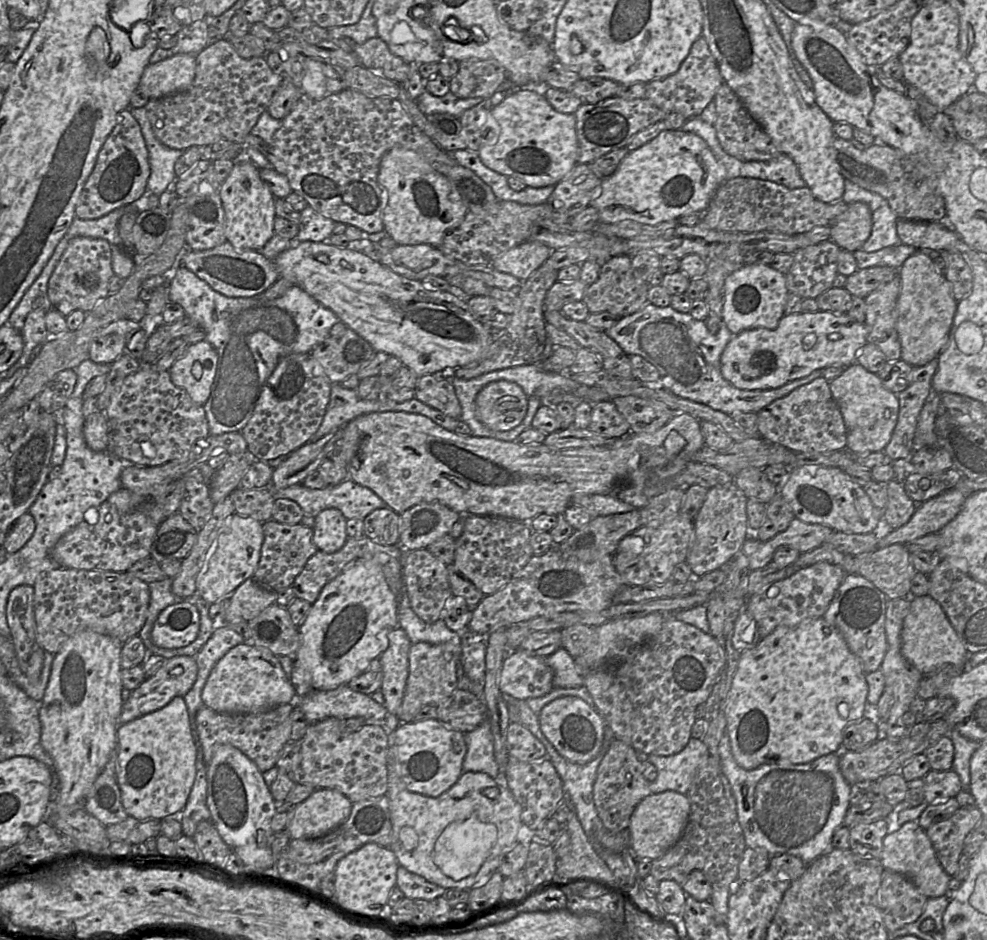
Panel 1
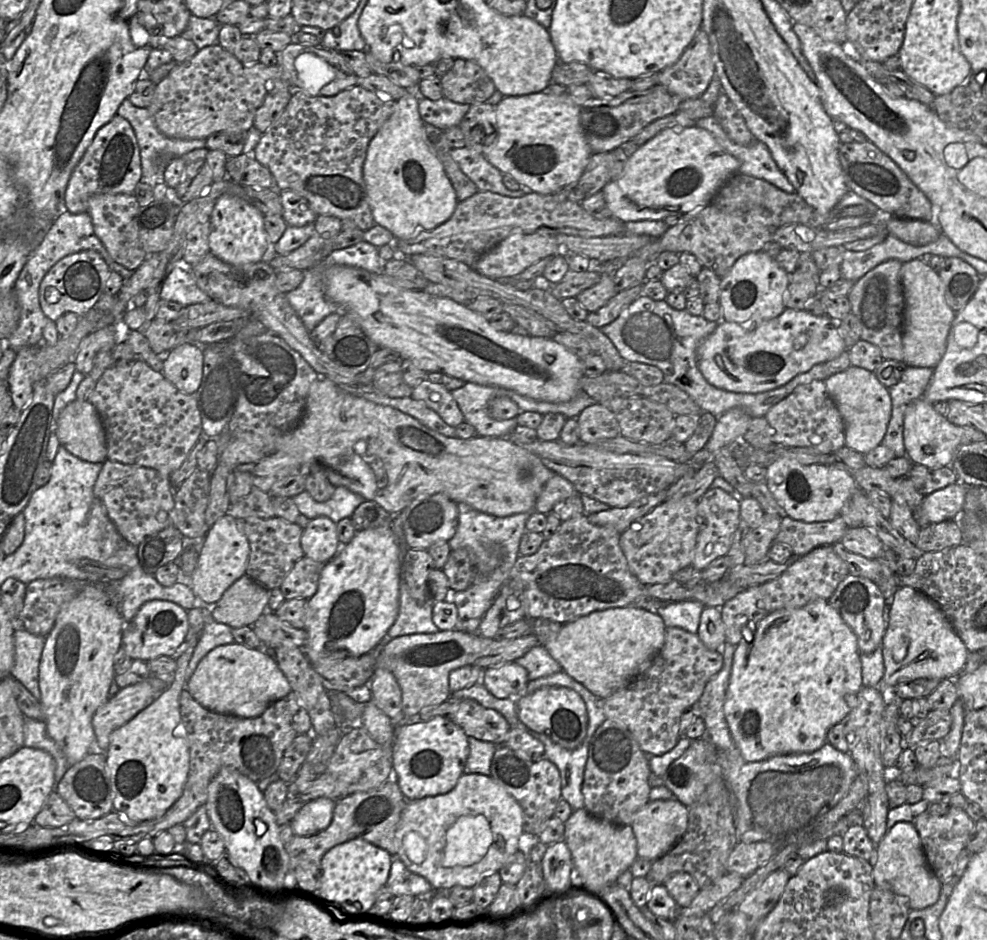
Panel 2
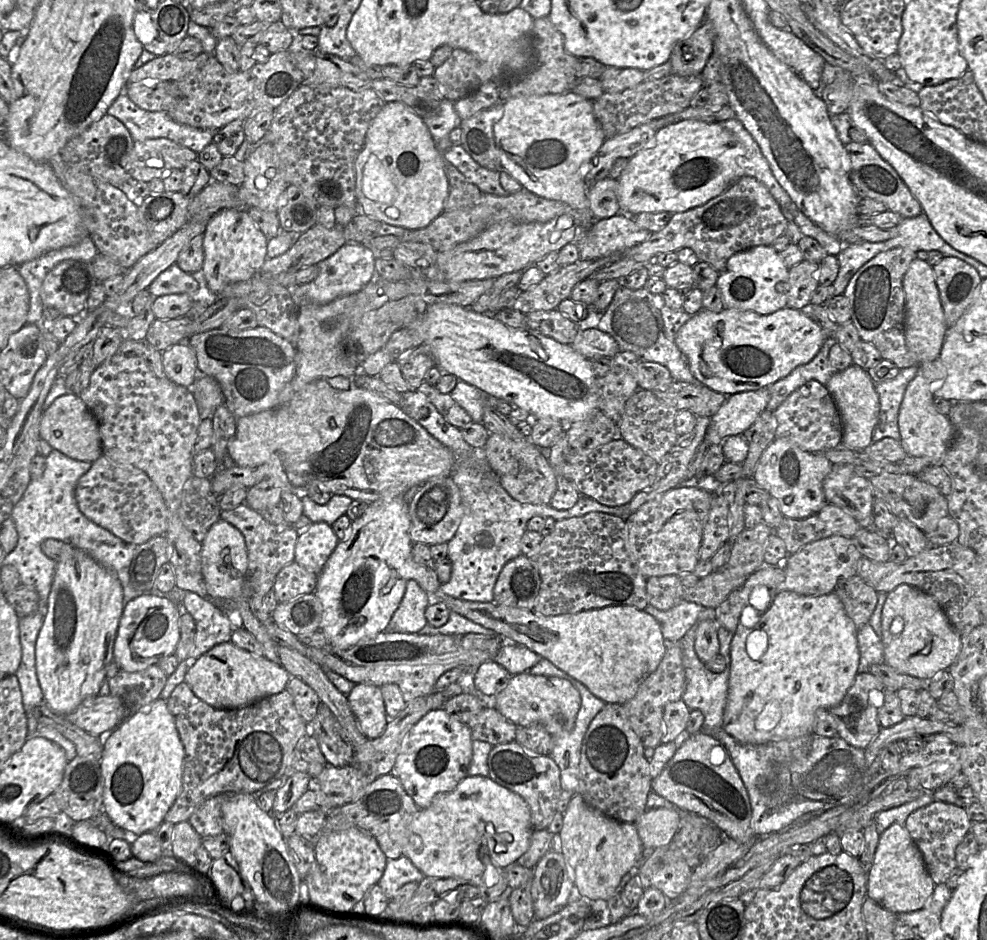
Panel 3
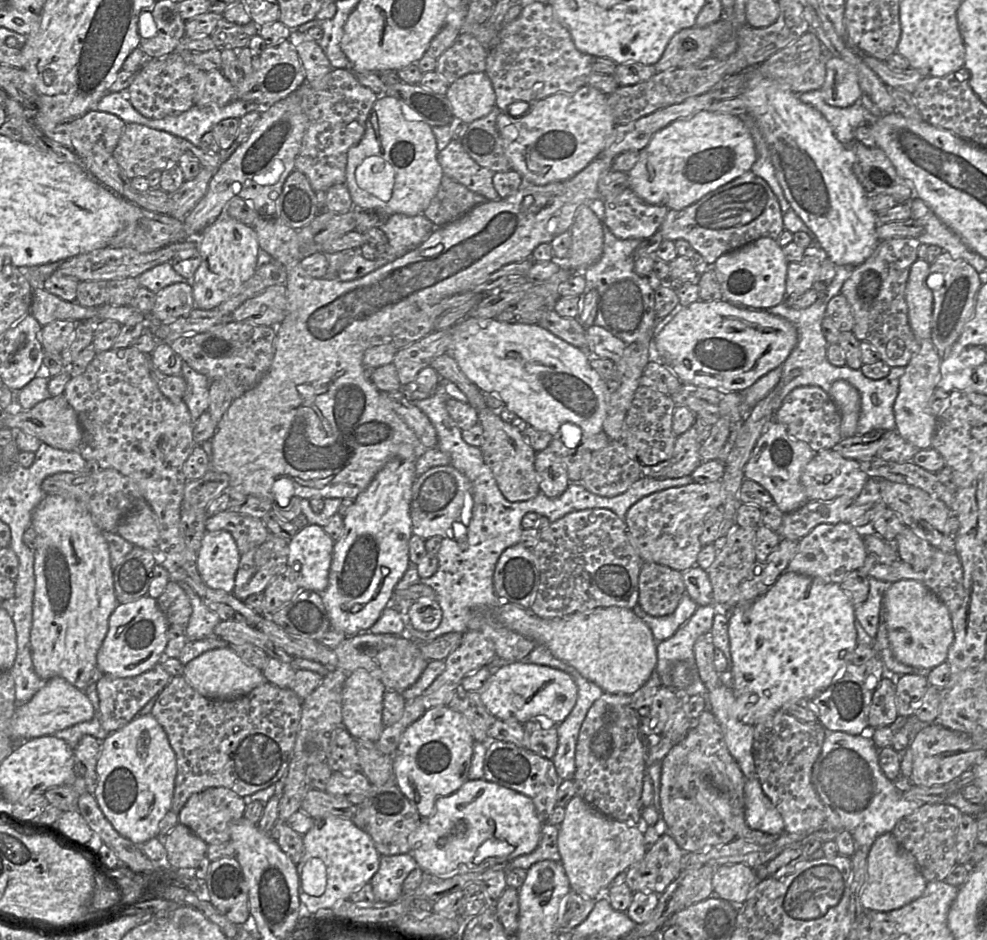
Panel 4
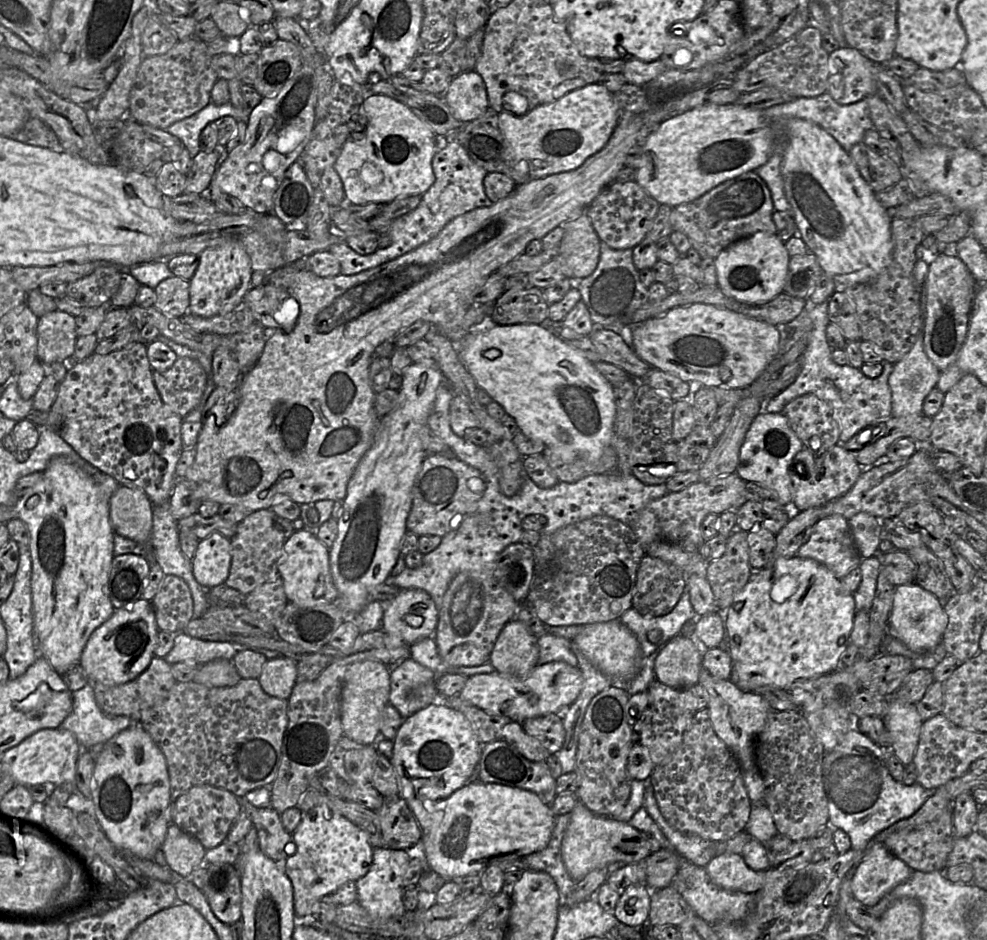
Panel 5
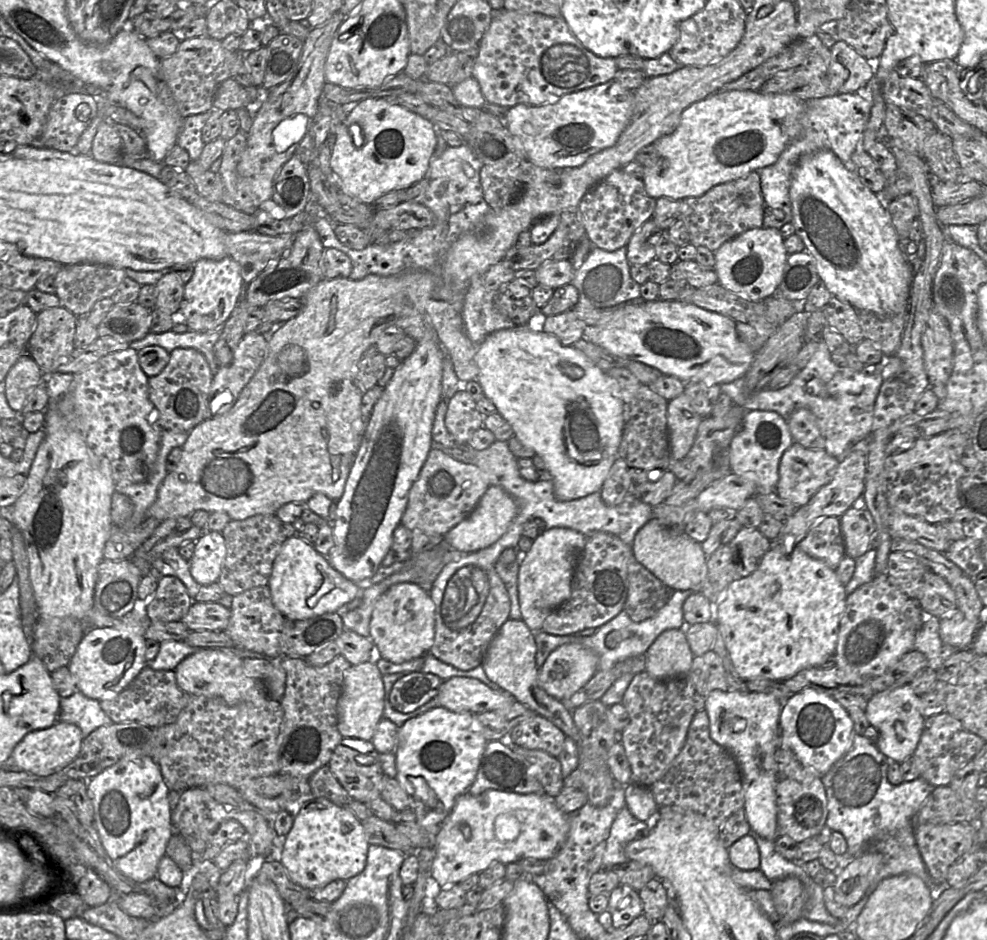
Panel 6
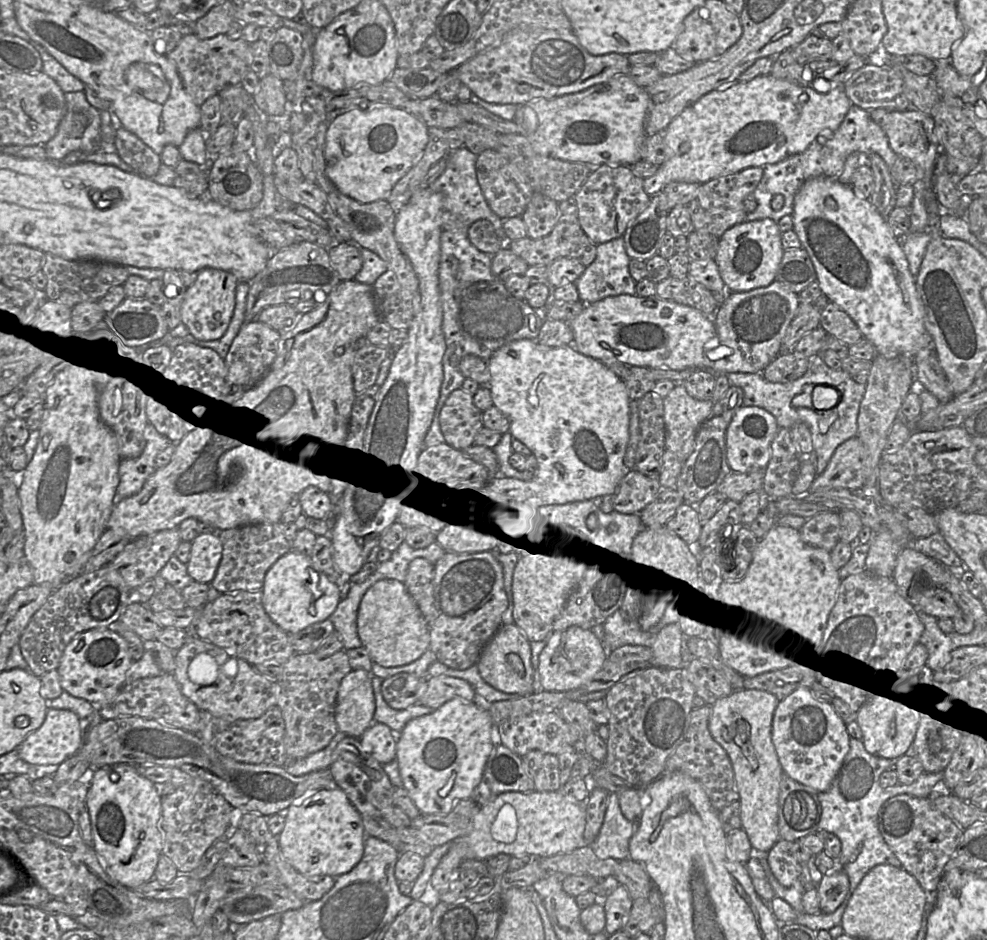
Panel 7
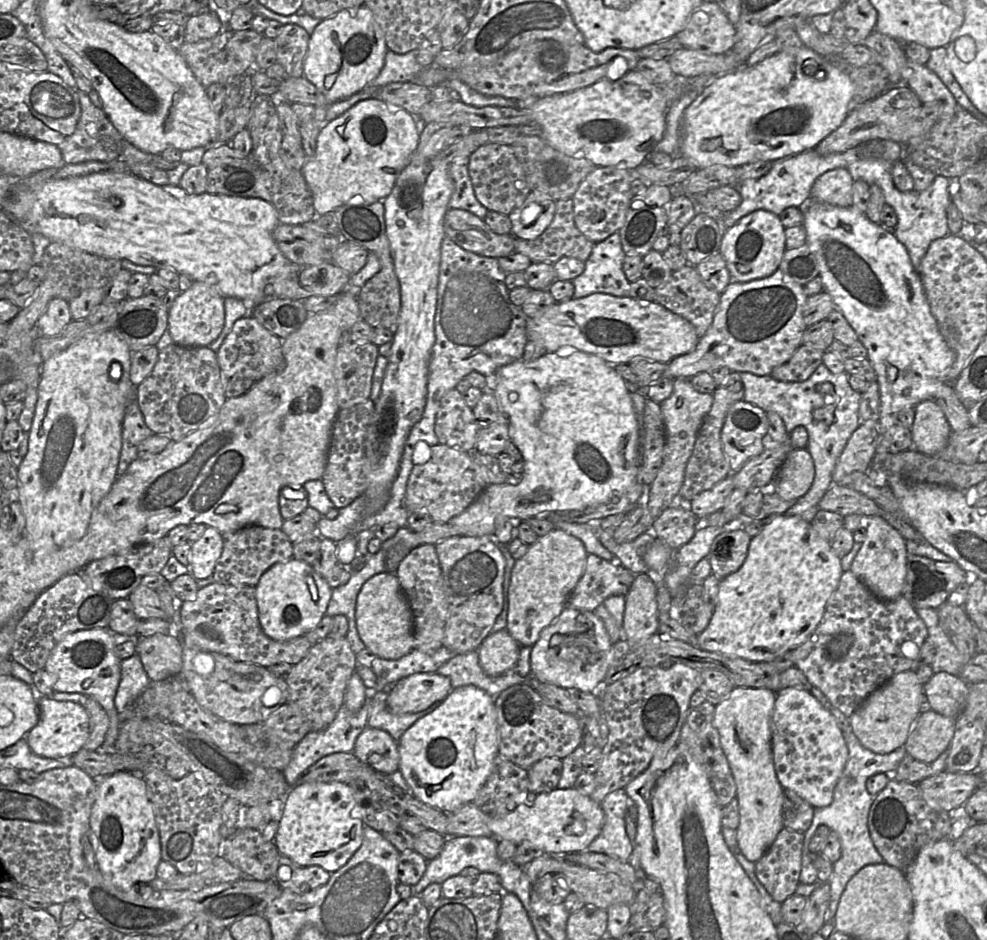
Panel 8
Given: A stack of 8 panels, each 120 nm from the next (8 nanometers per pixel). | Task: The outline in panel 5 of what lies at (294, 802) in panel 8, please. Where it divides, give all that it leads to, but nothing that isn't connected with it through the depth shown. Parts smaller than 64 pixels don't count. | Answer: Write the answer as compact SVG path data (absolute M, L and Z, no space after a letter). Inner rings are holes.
M327 805L301 811L301 822L292 834L289 856L283 864L293 886L294 913L299 921L312 919L312 905L331 895L346 882L356 882L367 874L373 847L367 834Z

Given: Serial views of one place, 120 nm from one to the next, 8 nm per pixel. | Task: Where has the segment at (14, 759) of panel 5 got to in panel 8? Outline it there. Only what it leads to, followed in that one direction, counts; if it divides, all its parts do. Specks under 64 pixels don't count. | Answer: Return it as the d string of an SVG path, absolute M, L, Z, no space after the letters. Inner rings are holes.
M40 697L38 708L39 720L25 737L34 754L50 759L69 759L83 748L89 737L90 719L82 705Z

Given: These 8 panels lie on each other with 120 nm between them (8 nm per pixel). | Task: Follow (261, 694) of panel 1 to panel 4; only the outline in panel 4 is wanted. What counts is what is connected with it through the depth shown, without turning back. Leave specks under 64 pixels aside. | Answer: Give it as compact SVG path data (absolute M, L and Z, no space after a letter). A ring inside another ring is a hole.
M229 647L209 650L184 666L184 679L200 695L217 700L232 700L248 694L267 682L263 671L248 666Z

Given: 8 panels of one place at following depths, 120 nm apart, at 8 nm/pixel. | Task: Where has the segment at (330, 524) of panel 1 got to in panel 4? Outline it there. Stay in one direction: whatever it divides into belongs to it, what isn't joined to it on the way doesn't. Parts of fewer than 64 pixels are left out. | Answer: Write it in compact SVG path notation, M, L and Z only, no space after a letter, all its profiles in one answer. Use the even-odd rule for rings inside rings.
M309 523L287 542L287 566L298 570L301 590L323 593L328 586L335 541L322 526Z

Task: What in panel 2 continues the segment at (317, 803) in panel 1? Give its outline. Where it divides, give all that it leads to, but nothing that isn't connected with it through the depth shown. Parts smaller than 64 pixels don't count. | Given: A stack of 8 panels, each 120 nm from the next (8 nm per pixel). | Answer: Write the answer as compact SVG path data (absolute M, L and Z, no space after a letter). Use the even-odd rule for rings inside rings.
M326 797L306 802L290 822L294 835L307 837L325 830L332 821L335 804Z

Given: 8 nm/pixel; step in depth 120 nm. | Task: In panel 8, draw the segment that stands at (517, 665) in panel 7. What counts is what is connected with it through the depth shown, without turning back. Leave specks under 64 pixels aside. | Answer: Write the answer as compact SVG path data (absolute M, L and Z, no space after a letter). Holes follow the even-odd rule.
M505 629L490 633L478 648L479 664L489 676L515 669L521 646Z

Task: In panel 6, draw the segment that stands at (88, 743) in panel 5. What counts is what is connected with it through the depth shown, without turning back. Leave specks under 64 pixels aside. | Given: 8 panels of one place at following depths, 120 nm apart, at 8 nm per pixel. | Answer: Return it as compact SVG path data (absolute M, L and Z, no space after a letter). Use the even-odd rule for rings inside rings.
M80 691L60 699L58 720L76 725L80 728L84 737L101 726L114 723L101 709L99 700L88 698Z

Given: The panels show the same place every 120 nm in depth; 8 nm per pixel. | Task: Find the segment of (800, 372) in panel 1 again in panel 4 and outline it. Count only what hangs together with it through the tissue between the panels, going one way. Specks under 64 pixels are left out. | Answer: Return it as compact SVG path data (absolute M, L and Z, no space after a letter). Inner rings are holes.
M725 300L696 301L683 307L654 337L659 360L683 384L714 388L723 392L742 392L762 376L782 366L798 342L795 325L766 310L749 309Z

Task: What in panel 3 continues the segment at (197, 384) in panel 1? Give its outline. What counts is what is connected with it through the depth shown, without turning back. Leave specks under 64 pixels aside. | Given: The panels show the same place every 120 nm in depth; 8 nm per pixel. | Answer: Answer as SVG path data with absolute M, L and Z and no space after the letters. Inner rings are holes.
M180 342L162 352L162 365L173 383L191 388L198 378L196 356L187 342Z

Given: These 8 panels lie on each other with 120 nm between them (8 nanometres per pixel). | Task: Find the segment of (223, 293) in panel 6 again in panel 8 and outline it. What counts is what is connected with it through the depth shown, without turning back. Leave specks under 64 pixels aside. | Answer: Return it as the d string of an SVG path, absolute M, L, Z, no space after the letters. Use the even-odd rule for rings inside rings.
M194 281L192 286L181 292L168 310L168 325L173 343L183 347L205 347L221 333L224 320L224 298L212 284Z

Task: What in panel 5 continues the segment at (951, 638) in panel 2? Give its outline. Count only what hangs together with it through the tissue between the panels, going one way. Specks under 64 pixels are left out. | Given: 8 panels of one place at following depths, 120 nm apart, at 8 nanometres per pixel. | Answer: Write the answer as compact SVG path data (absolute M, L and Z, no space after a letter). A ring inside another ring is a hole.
M917 583L895 586L893 604L889 618L889 634L900 640L915 653L932 651L943 639L948 617L945 604L934 594Z

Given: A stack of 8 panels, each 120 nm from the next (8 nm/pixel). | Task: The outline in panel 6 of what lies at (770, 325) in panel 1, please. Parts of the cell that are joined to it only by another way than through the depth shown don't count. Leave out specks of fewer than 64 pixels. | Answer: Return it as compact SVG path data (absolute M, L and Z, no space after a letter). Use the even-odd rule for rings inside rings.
M752 228L723 243L715 251L718 284L750 301L764 301L778 293L788 253L777 228Z

